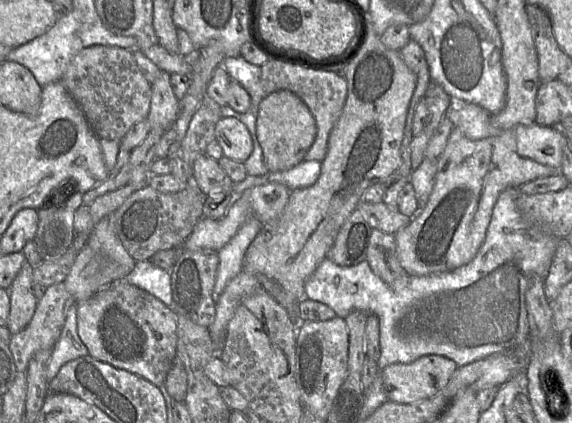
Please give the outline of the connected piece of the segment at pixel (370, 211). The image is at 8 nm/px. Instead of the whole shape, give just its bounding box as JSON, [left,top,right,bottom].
[356,201,411,234]

